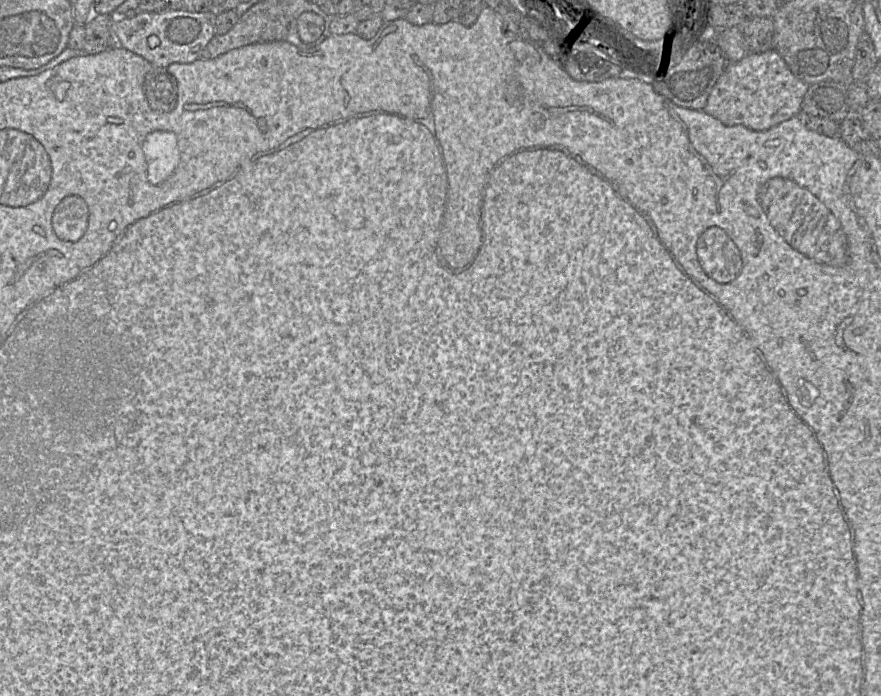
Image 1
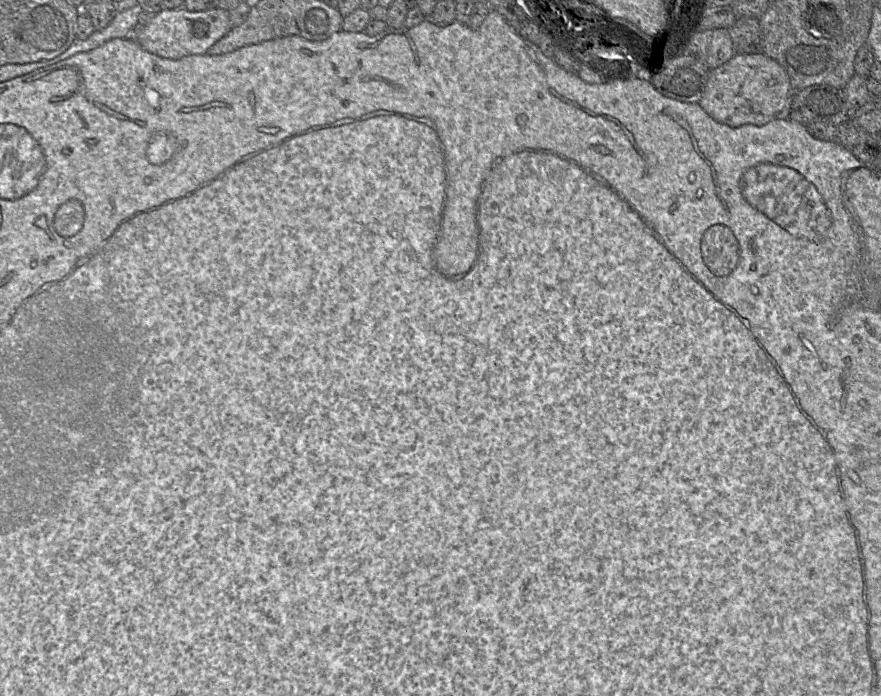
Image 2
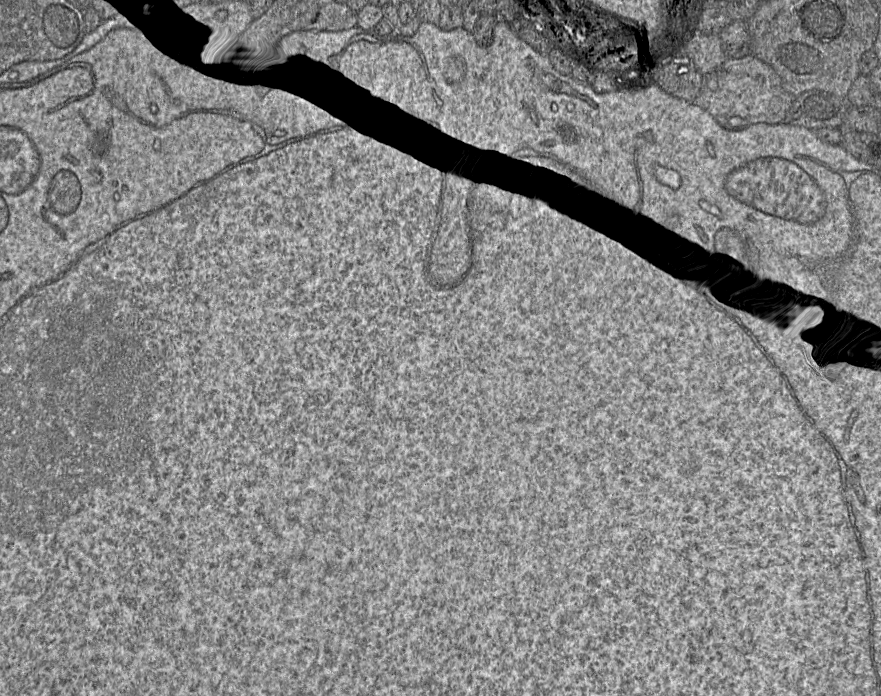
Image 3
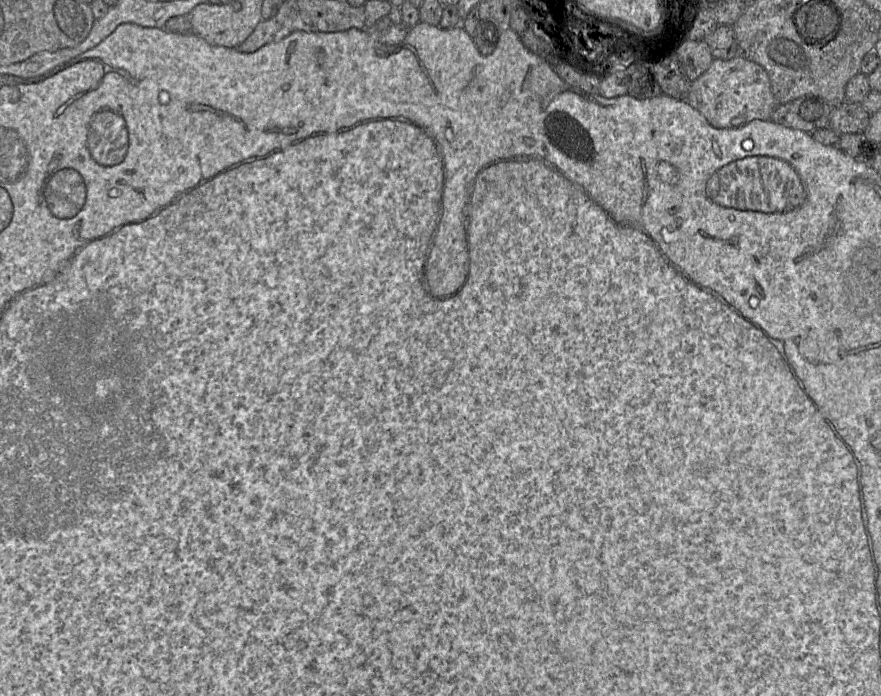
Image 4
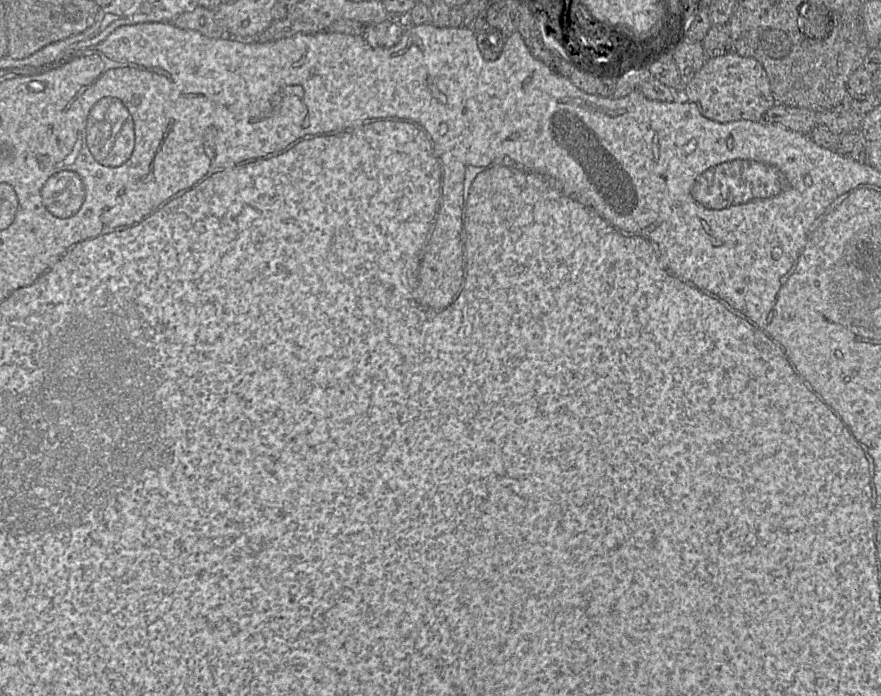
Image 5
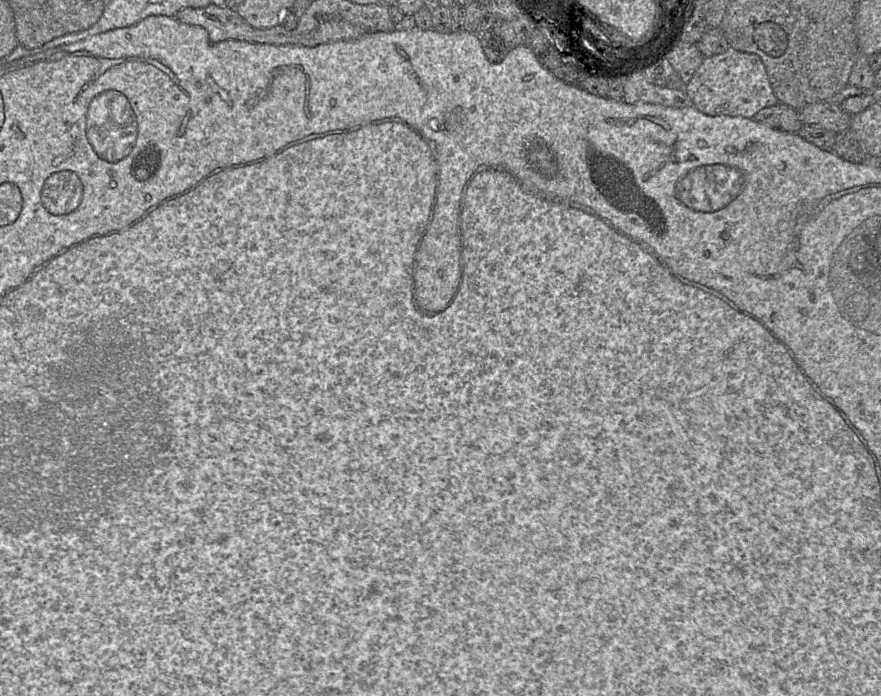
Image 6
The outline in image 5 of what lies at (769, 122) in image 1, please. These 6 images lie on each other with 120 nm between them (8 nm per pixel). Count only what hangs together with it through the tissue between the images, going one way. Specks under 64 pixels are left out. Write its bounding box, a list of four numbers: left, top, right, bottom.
[681,51,776,123]

